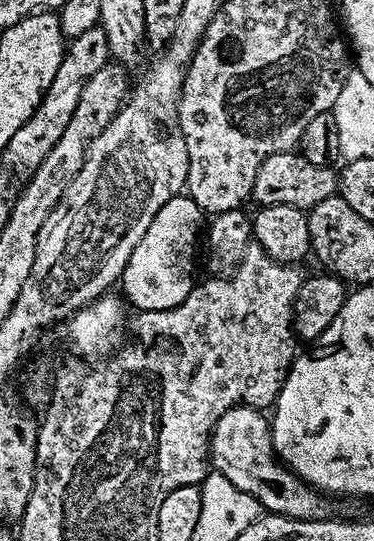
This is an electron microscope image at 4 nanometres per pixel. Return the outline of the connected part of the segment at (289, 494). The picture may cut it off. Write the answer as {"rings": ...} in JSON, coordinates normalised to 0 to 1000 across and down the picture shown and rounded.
{"rings":[[[636,750],[612,756],[580,778],[580,786],[564,795],[570,813],[570,843],[561,847],[561,861],[578,872],[591,874],[604,885],[618,885],[623,896],[642,900],[655,911],[682,921],[684,932],[698,933],[701,943],[714,948],[762,948],[770,959],[848,959],[856,957],[853,945],[856,909],[845,908],[829,893],[813,893],[797,884],[775,863],[759,861],[735,843],[735,824],[725,819],[725,786],[709,778],[701,758]]]}

